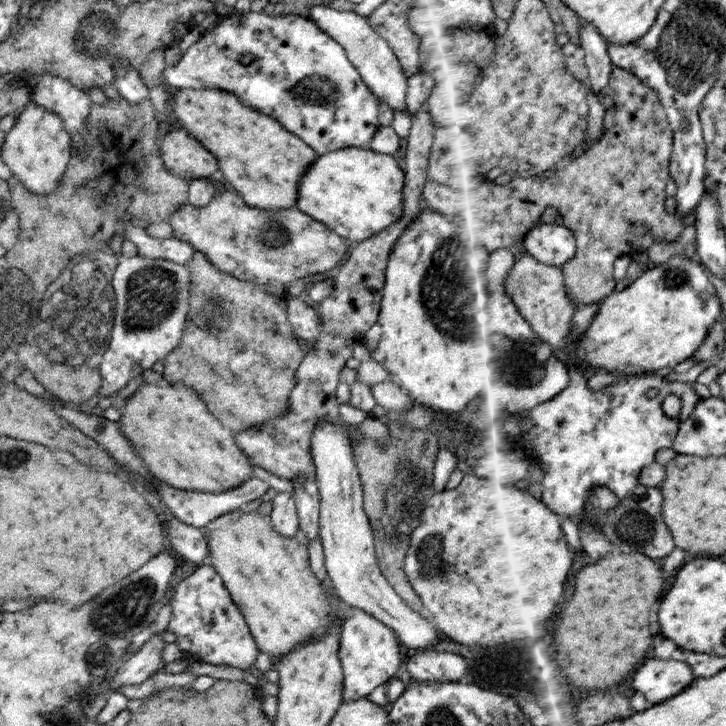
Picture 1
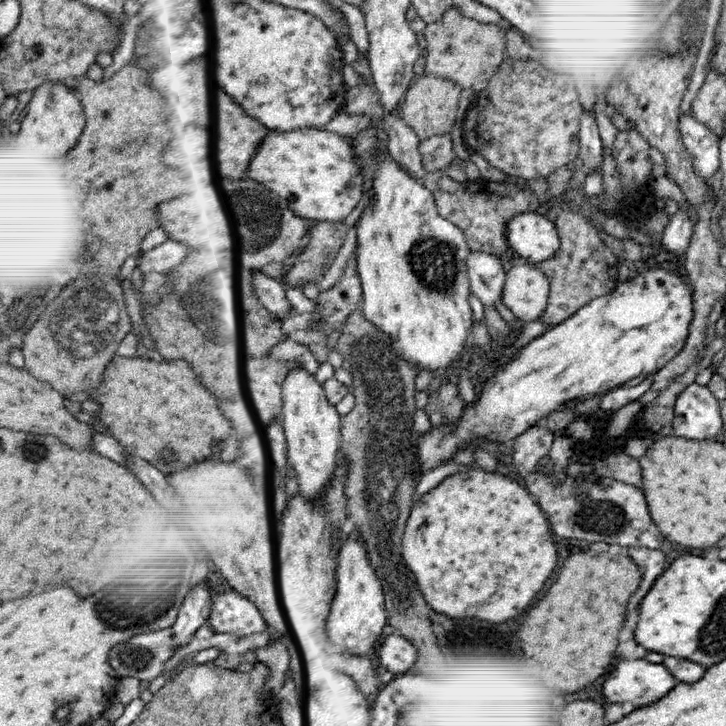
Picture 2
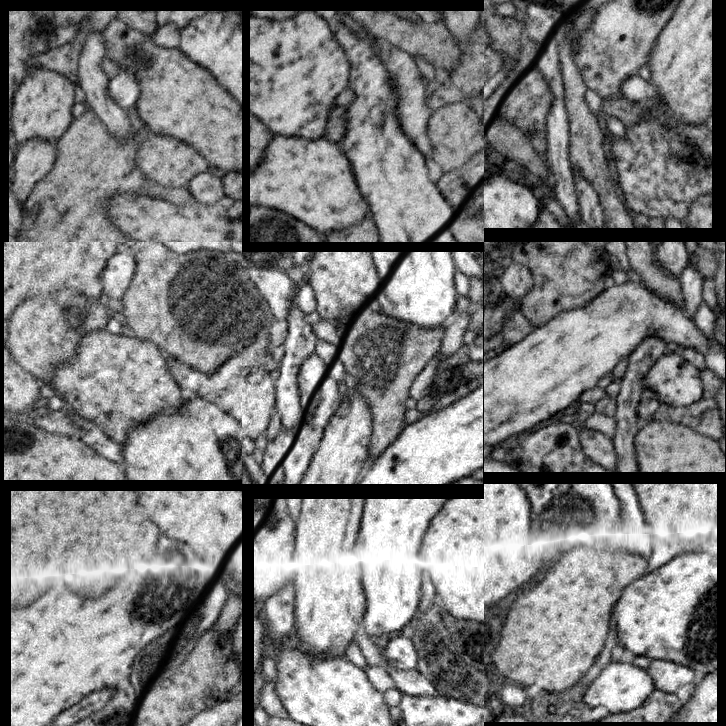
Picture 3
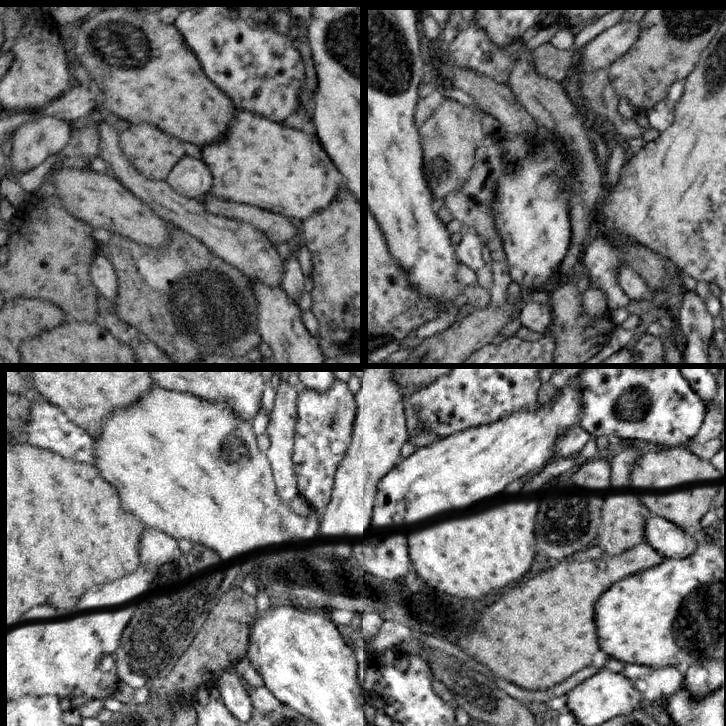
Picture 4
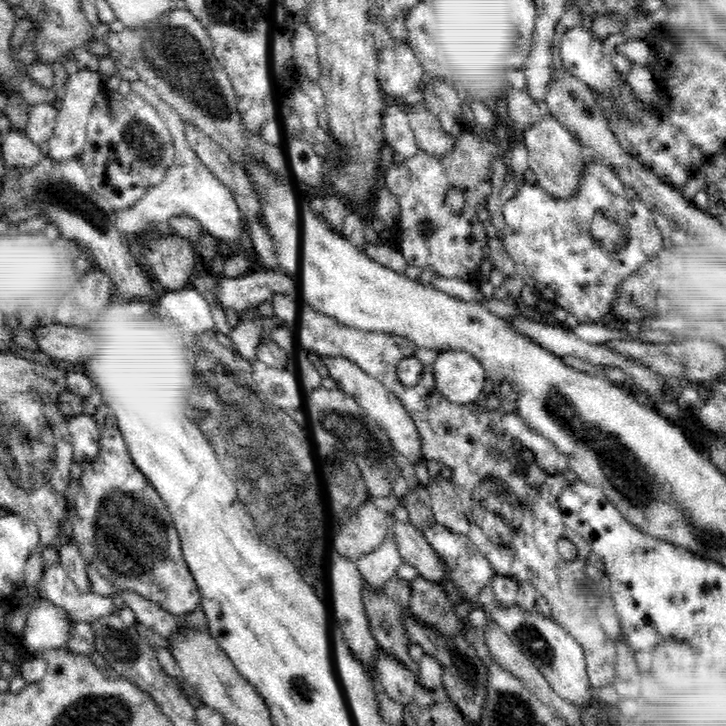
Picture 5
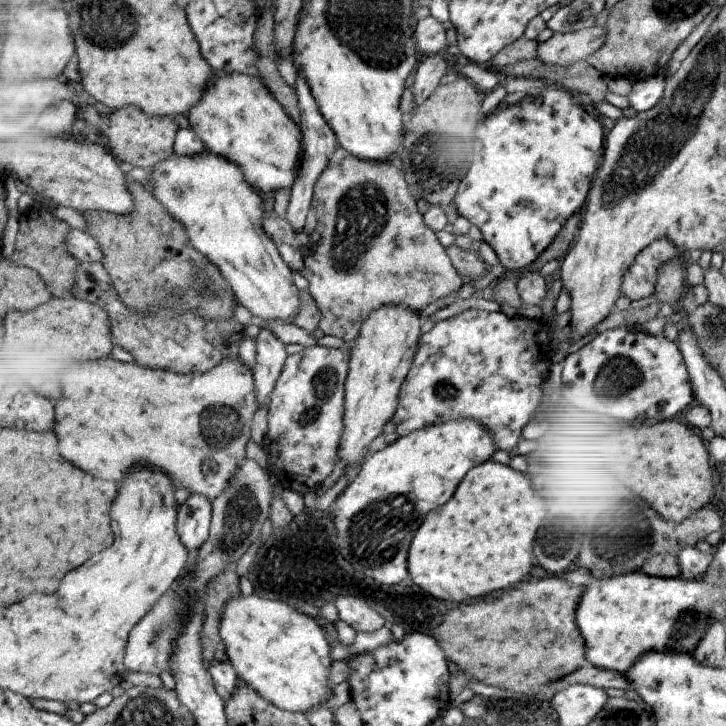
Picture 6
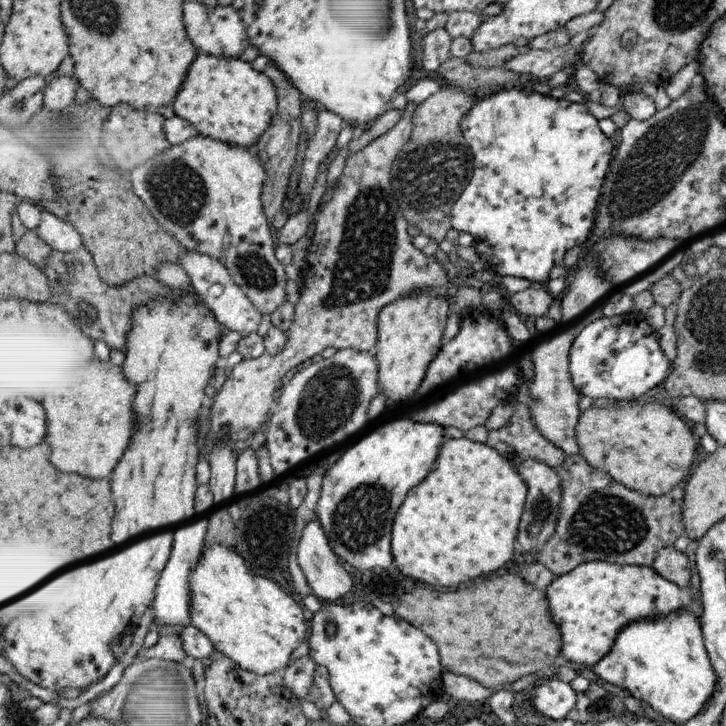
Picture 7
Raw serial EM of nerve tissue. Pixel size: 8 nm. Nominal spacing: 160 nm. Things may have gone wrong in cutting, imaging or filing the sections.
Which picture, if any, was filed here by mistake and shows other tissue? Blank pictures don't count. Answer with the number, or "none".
5

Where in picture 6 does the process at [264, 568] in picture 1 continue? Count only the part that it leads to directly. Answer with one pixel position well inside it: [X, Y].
[113, 414]

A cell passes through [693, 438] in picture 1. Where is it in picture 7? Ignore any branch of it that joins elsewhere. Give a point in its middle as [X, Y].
[617, 358]

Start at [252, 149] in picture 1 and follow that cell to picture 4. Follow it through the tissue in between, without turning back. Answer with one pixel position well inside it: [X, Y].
[150, 75]

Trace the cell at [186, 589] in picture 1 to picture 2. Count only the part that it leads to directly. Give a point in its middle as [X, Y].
[233, 613]

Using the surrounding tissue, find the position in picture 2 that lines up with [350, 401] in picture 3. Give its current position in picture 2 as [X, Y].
[351, 394]

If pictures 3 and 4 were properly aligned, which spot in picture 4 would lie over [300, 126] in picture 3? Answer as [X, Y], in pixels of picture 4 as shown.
[288, 122]

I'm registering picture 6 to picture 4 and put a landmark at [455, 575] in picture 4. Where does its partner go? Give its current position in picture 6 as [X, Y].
[461, 586]

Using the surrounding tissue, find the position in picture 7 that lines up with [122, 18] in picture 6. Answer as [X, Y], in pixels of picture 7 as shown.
[124, 21]

